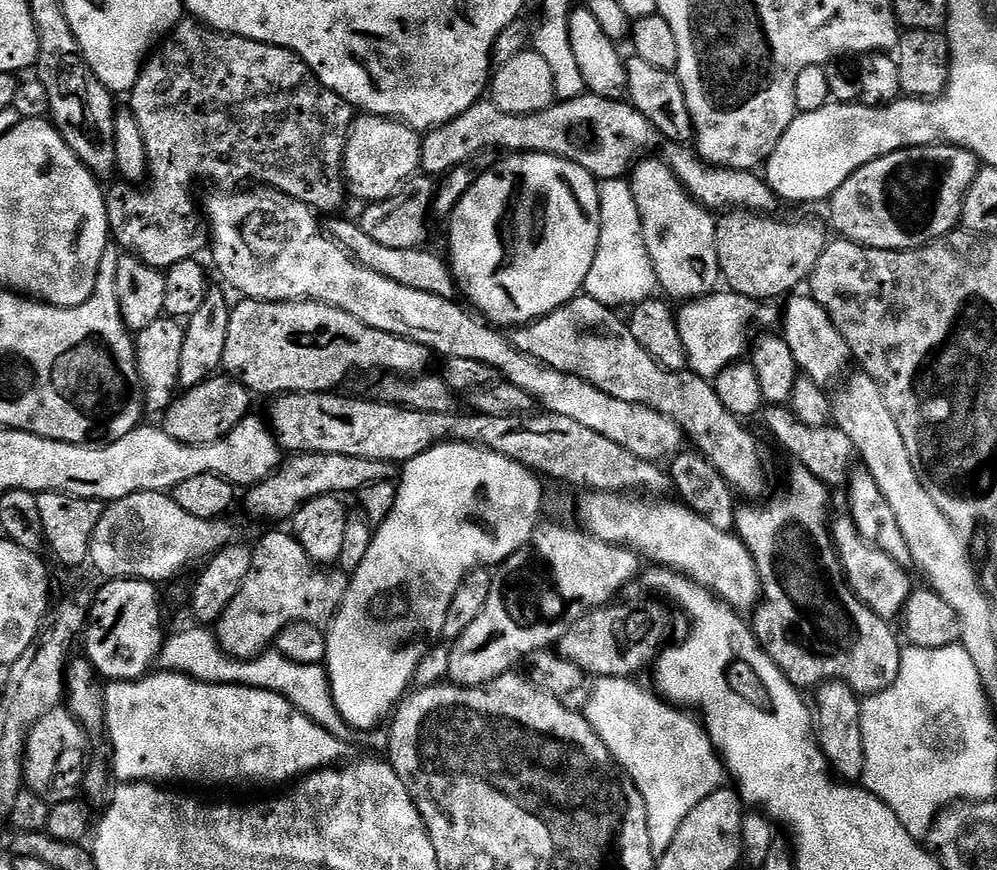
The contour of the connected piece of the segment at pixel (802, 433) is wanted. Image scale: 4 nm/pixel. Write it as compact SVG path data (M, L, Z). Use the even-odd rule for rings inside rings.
M767 405L762 412L764 422L775 440L796 459L795 463L814 474L830 490L840 488L848 480L848 471L852 468L852 459L857 459L855 446L850 438L838 427L815 428L806 426L797 418L792 410L785 405Z

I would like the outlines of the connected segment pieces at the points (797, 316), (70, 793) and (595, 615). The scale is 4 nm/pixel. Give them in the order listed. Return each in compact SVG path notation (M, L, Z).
M793 295L787 301L787 303L789 302L788 309L785 312L783 309L782 324L784 320L784 329L782 329L782 335L790 348L796 348L794 356L800 356L799 362L796 363L797 369L803 375L810 377L812 381L826 386L828 382L834 381L847 366L850 356L848 343L834 326L828 311L812 299L811 295L800 295Z
M67 707L55 708L38 718L30 730L24 751L24 783L27 791L37 792L50 806L75 801L90 763L88 736L89 733L72 717Z
M620 602L611 606L597 608L588 615L578 618L570 630L560 640L558 651L565 656L574 666L578 666L587 672L589 677L597 676L622 676L625 678L639 677L639 672L646 668L651 669L656 663L657 657L665 647L664 642L664 620L660 616L651 616L644 608L623 608Z

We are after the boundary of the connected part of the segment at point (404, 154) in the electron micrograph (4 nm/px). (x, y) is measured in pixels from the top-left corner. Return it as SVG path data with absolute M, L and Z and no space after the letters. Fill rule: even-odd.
M360 114L352 121L344 151L344 183L363 202L390 198L411 177L421 171L421 137L400 120L388 116Z

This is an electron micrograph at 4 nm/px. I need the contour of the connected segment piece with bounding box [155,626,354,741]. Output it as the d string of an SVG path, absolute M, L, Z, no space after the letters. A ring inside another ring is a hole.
M204 626L191 627L185 632L176 632L173 636L171 633L165 639L155 662L159 671L178 672L181 676L190 676L204 684L237 684L239 688L261 688L273 692L286 697L302 714L309 716L318 726L322 726L340 740L353 739L353 729L348 727L348 723L334 706L334 698L328 685L328 673L321 665L302 666L298 662L282 658L282 654L274 650L264 652L252 660L235 660L222 651L215 631Z

